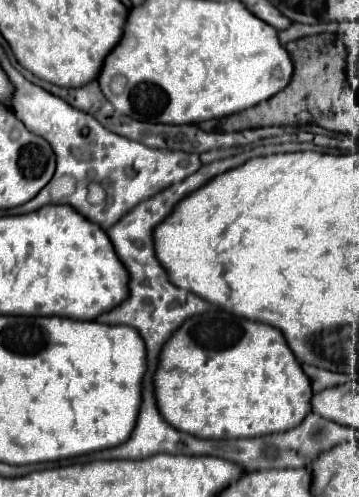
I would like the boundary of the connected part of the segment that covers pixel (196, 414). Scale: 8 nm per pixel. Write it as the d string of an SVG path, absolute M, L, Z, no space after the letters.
M212 309L186 319L162 347L158 369L152 375L156 407L178 431L200 439L238 439L260 437L288 431L310 413L312 387L300 363L286 345L282 333L266 323L246 321L242 317Z

